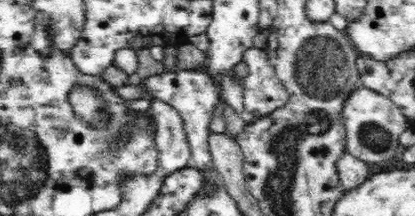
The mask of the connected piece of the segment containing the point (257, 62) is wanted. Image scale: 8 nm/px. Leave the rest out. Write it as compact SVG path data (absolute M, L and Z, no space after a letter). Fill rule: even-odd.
M250 47L244 51L243 61L248 66L248 75L242 82L243 111L245 124L254 124L266 118L274 110L282 108L290 95L285 83L277 77L270 63L270 55L263 48Z

